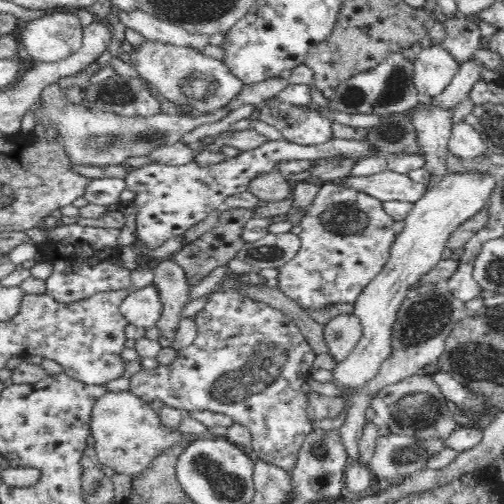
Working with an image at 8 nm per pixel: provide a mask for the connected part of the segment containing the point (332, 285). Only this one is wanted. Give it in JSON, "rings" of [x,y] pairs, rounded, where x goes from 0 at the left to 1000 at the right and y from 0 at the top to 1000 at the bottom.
{"rings":[[[665,361],[637,363],[635,381],[631,381],[623,403],[593,442],[599,450],[599,460],[595,460],[593,466],[593,476],[597,478],[595,498],[581,516],[575,516],[575,520],[552,534],[552,548],[548,552],[552,560],[548,569],[571,587],[571,591],[585,595],[601,613],[639,613],[655,603],[704,601],[708,591],[716,585],[716,579],[726,571],[726,565],[734,563],[734,558],[742,556],[742,552],[750,548],[750,542],[770,522],[772,506],[788,468],[778,454],[782,442],[784,438],[760,417],[760,403],[754,397],[748,397],[730,385],[720,385],[718,381],[677,373],[677,369]]]}

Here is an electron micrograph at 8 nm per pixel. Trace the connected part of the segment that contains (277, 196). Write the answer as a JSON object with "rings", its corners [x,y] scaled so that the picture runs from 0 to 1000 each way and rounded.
{"rings":[[[558,343],[524,345],[492,369],[490,381],[504,385],[518,407],[554,403],[583,389],[583,377],[571,365],[569,355],[569,349]]]}

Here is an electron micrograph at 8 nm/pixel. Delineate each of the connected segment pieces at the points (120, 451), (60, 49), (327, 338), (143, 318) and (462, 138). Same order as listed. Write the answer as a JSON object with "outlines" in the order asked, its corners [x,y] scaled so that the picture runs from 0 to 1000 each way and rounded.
{"outlines":[[[[218,776],[198,788],[185,810],[181,865],[188,869],[188,893],[204,925],[224,929],[234,940],[266,946],[312,909],[333,885],[361,873],[357,855],[333,855],[317,827],[312,804],[292,800],[258,776]]],[[[109,24],[46,48],[42,87],[65,125],[115,123],[149,109],[165,89],[165,60],[155,30]]],[[[702,623],[659,631],[641,647],[643,681],[667,718],[687,714],[720,661],[714,635]]],[[[302,560],[286,571],[260,579],[242,599],[238,617],[254,641],[298,653],[313,641],[323,611],[315,575]]],[[[925,240],[899,246],[891,302],[917,317],[946,315],[966,294],[956,268]]]]}

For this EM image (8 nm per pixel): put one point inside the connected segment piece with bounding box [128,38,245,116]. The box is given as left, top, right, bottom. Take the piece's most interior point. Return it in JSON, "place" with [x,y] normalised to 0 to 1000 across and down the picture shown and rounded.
{"place":[369,153]}

